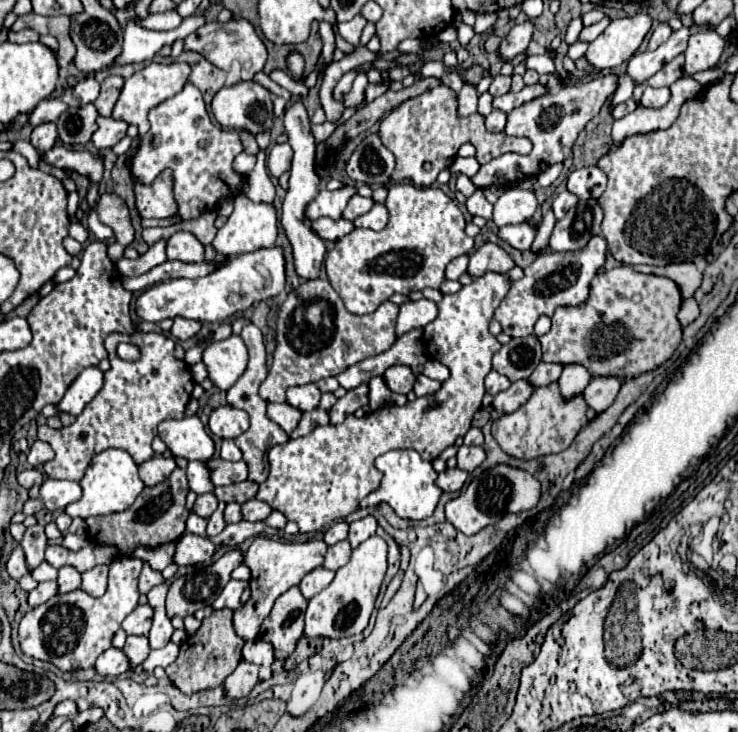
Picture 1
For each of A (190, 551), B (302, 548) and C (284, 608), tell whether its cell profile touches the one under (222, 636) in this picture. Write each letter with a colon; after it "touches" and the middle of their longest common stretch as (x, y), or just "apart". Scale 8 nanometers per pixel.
A: apart
B: touches (234, 629)
C: apart

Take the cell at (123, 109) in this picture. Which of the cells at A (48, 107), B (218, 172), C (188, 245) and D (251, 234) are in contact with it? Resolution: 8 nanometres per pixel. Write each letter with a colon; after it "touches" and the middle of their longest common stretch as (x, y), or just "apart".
A: apart
B: touches (158, 105)
C: apart
D: apart

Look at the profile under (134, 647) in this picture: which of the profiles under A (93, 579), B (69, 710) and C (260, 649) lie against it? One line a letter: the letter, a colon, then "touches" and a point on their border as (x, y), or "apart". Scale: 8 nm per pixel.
A: apart
B: apart
C: apart

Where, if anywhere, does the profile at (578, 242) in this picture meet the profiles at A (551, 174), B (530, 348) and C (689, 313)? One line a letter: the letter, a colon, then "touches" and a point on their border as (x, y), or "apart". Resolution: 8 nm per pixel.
A: apart
B: apart
C: apart

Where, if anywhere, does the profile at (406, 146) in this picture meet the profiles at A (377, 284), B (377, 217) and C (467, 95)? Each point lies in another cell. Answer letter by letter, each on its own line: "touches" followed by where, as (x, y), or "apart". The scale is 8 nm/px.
A: touches (412, 184)
B: apart
C: touches (457, 109)

